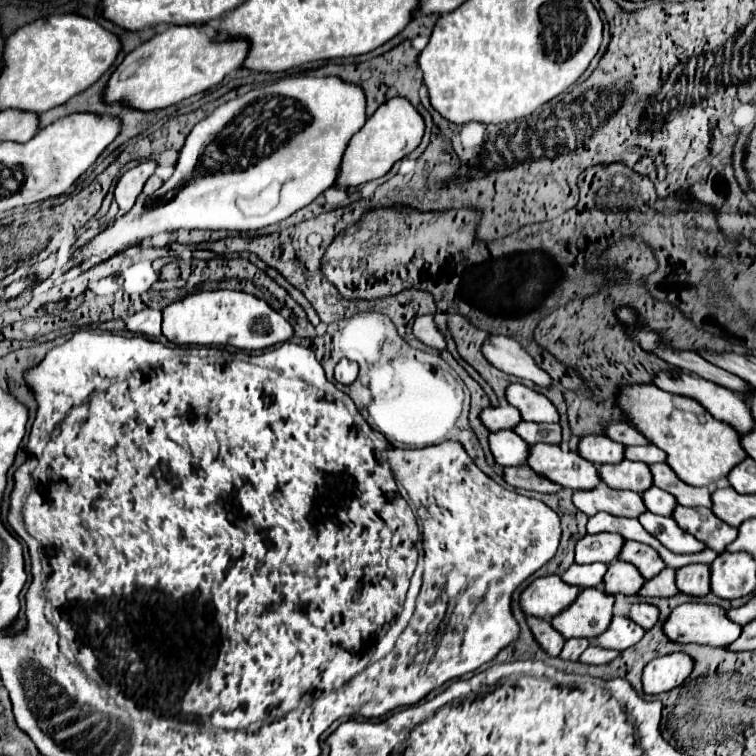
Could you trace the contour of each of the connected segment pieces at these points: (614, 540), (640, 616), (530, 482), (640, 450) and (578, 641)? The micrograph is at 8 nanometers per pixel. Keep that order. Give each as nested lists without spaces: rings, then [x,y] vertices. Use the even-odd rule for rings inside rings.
[[[587,534],[575,546],[575,562],[591,564],[591,562],[613,562],[617,560],[617,552],[621,552],[621,544],[625,544],[623,536],[617,534]]]
[[[645,602],[643,604],[633,604],[631,606],[631,612],[629,612],[629,618],[635,620],[645,630],[649,630],[659,620],[659,608],[653,606],[653,604],[645,604]]]
[[[527,464],[505,468],[503,476],[513,488],[521,488],[521,490],[535,490],[535,492],[545,492],[545,494],[553,494],[561,490],[561,486],[557,486],[555,482],[549,482],[545,476],[541,478]]]
[[[629,446],[625,450],[627,460],[641,460],[645,464],[665,462],[665,452],[661,452],[657,446]]]
[[[571,638],[565,642],[565,648],[559,656],[565,660],[579,660],[579,656],[585,652],[587,646],[589,646],[587,638]]]

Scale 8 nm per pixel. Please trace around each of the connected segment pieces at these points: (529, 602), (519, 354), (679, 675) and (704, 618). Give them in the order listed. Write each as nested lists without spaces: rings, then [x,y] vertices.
[[[545,576],[533,580],[521,594],[521,606],[527,616],[551,620],[561,614],[579,596],[581,588],[565,584],[561,576]]]
[[[491,336],[483,344],[483,356],[499,370],[517,378],[527,378],[539,388],[551,388],[553,378],[521,348],[521,344],[507,336]]]
[[[673,652],[651,660],[643,670],[643,690],[659,694],[681,686],[693,672],[693,658],[685,652]]]
[[[689,602],[677,606],[663,626],[665,634],[673,642],[681,644],[707,644],[707,646],[729,646],[741,636],[743,626],[733,624],[725,616],[725,610],[717,604]]]

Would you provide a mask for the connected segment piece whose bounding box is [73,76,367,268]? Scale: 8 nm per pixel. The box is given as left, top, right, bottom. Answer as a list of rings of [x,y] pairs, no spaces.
[[[339,76],[281,78],[221,104],[189,132],[183,146],[185,150],[181,148],[179,162],[175,166],[175,174],[157,192],[135,202],[135,206],[125,216],[117,218],[113,226],[109,224],[103,232],[77,248],[73,254],[73,268],[81,268],[95,256],[115,256],[143,238],[161,232],[177,232],[183,228],[257,230],[285,220],[335,184],[345,146],[367,122],[365,108],[365,90]]]

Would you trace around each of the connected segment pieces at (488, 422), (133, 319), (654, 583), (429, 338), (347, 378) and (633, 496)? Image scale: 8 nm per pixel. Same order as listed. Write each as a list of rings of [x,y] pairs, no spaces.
[[[505,401],[498,407],[489,406],[487,410],[483,410],[481,420],[491,432],[499,432],[499,430],[515,430],[515,426],[521,422],[521,416],[515,407]]]
[[[147,308],[147,310],[141,310],[133,316],[129,316],[125,320],[125,324],[127,324],[127,330],[131,330],[131,332],[157,338],[157,336],[161,336],[161,320],[163,320],[163,316],[159,310]]]
[[[665,568],[661,574],[657,574],[655,578],[647,580],[643,584],[643,588],[639,590],[639,596],[659,596],[659,598],[669,598],[675,596],[679,590],[675,586],[675,570],[673,568]]]
[[[433,314],[429,316],[417,316],[415,324],[413,324],[413,334],[415,338],[419,338],[423,344],[437,348],[437,350],[447,350],[447,342],[443,332],[437,328]]]
[[[343,358],[337,366],[335,366],[335,380],[341,384],[351,384],[359,374],[359,364],[353,360]]]
[[[603,482],[593,490],[575,492],[573,504],[587,516],[593,516],[597,512],[609,512],[615,516],[639,518],[641,512],[647,512],[641,494],[631,490],[611,490]]]

